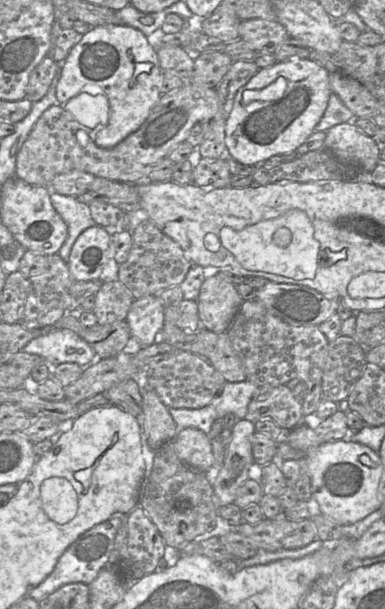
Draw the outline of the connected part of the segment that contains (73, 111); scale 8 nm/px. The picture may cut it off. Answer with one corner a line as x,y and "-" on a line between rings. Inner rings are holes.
83,92
61,105
75,121
90,129
99,124
106,126
108,123
109,101
105,95
91,95

